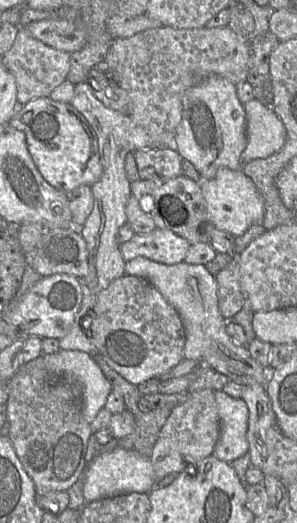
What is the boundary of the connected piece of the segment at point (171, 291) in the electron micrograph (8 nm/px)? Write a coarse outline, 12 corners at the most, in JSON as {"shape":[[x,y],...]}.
{"shape":[[136,257],[125,274],[149,281],[183,322],[183,357],[242,385],[267,383],[235,343],[203,264]]}

